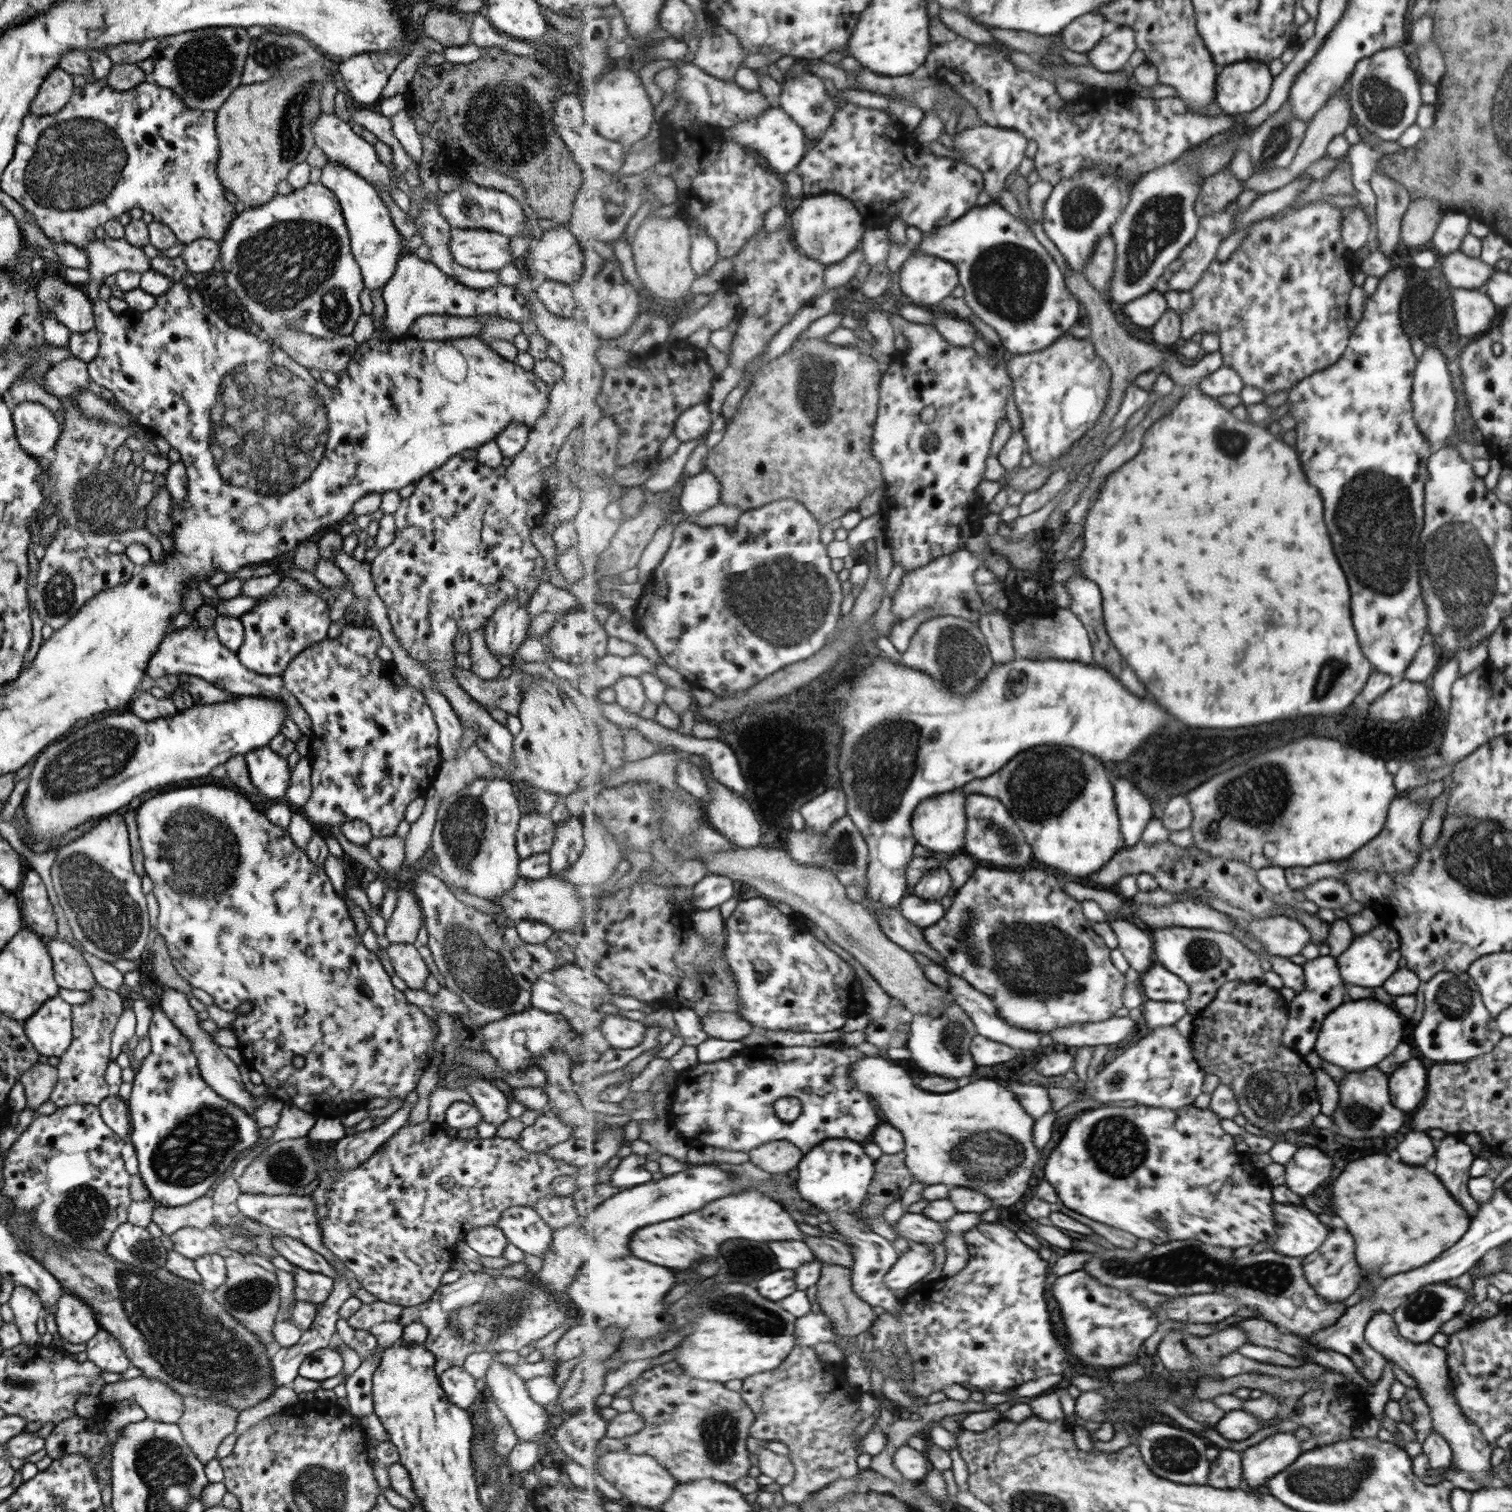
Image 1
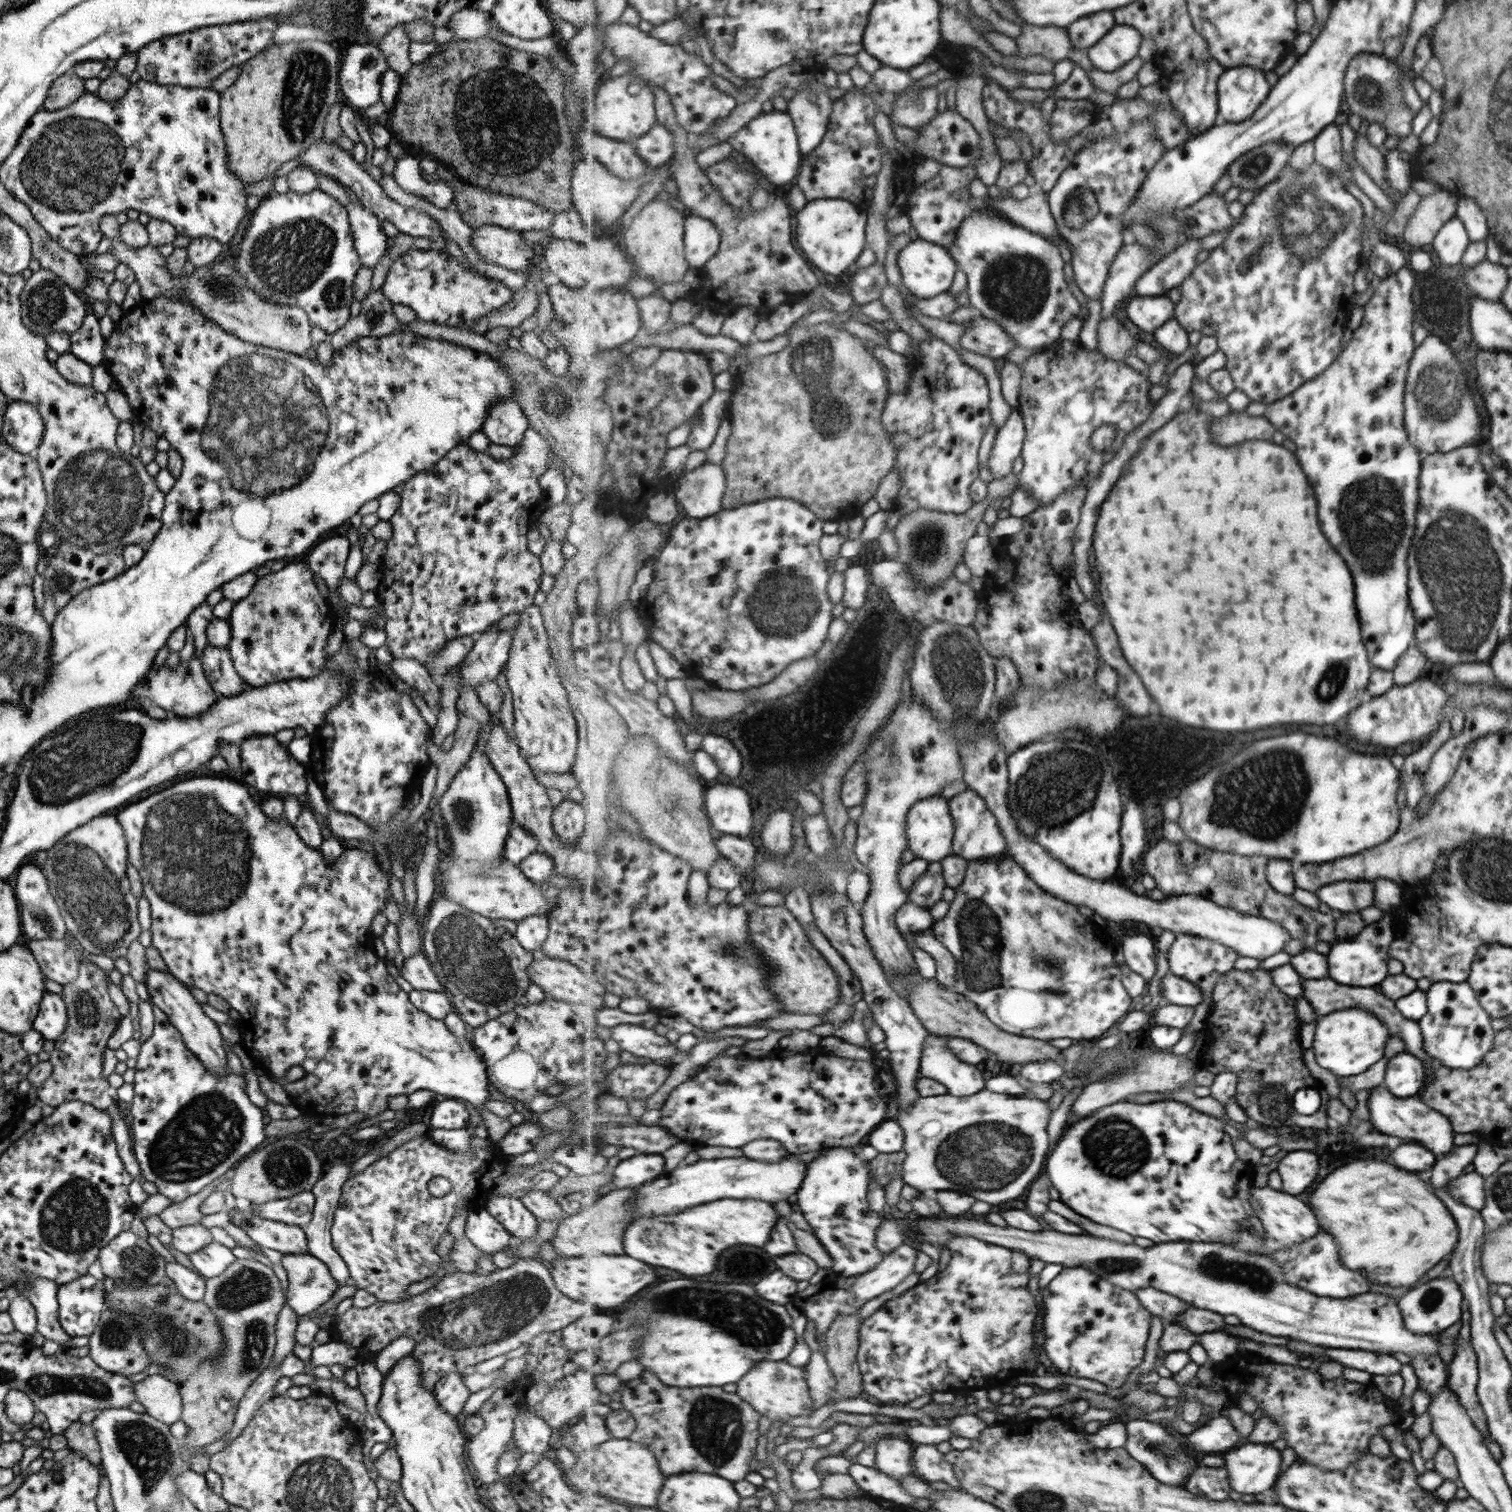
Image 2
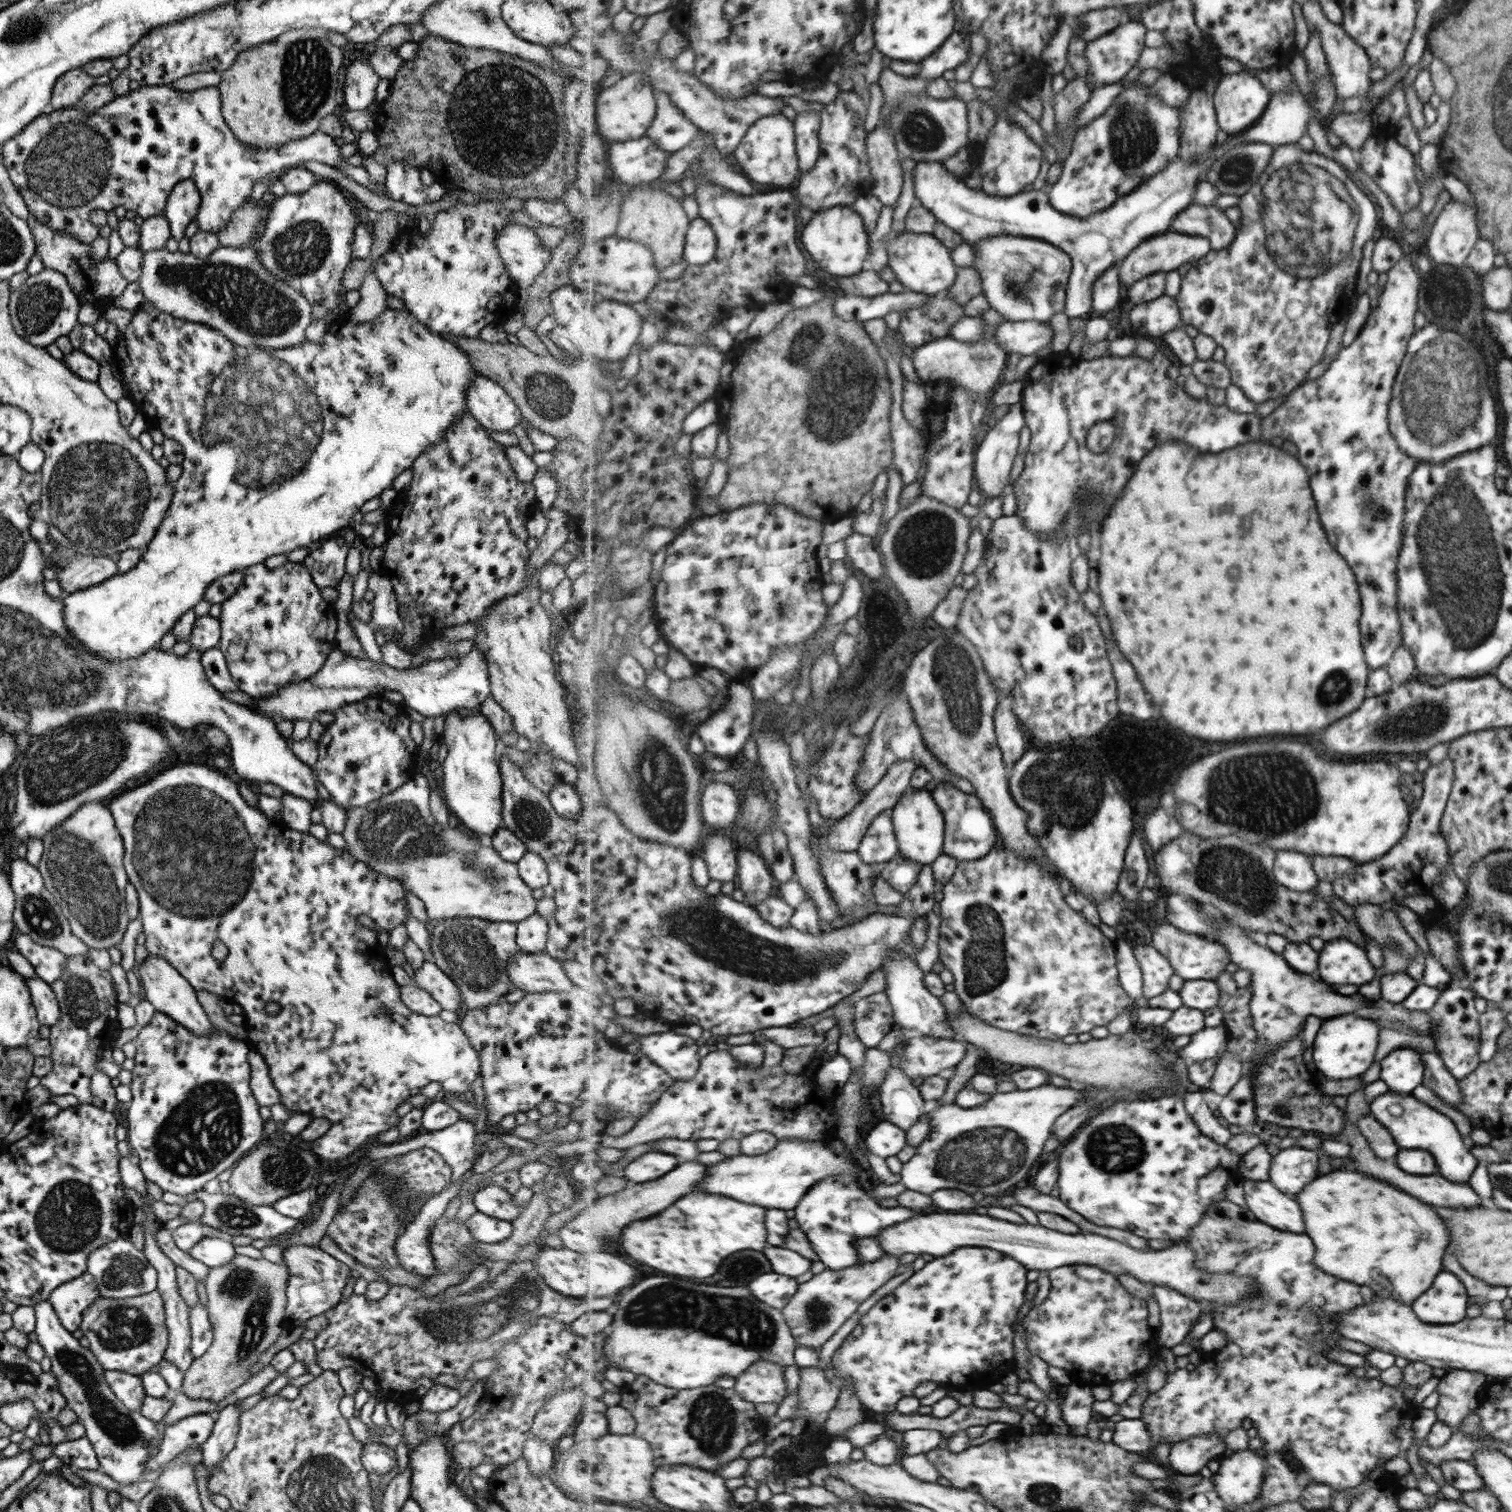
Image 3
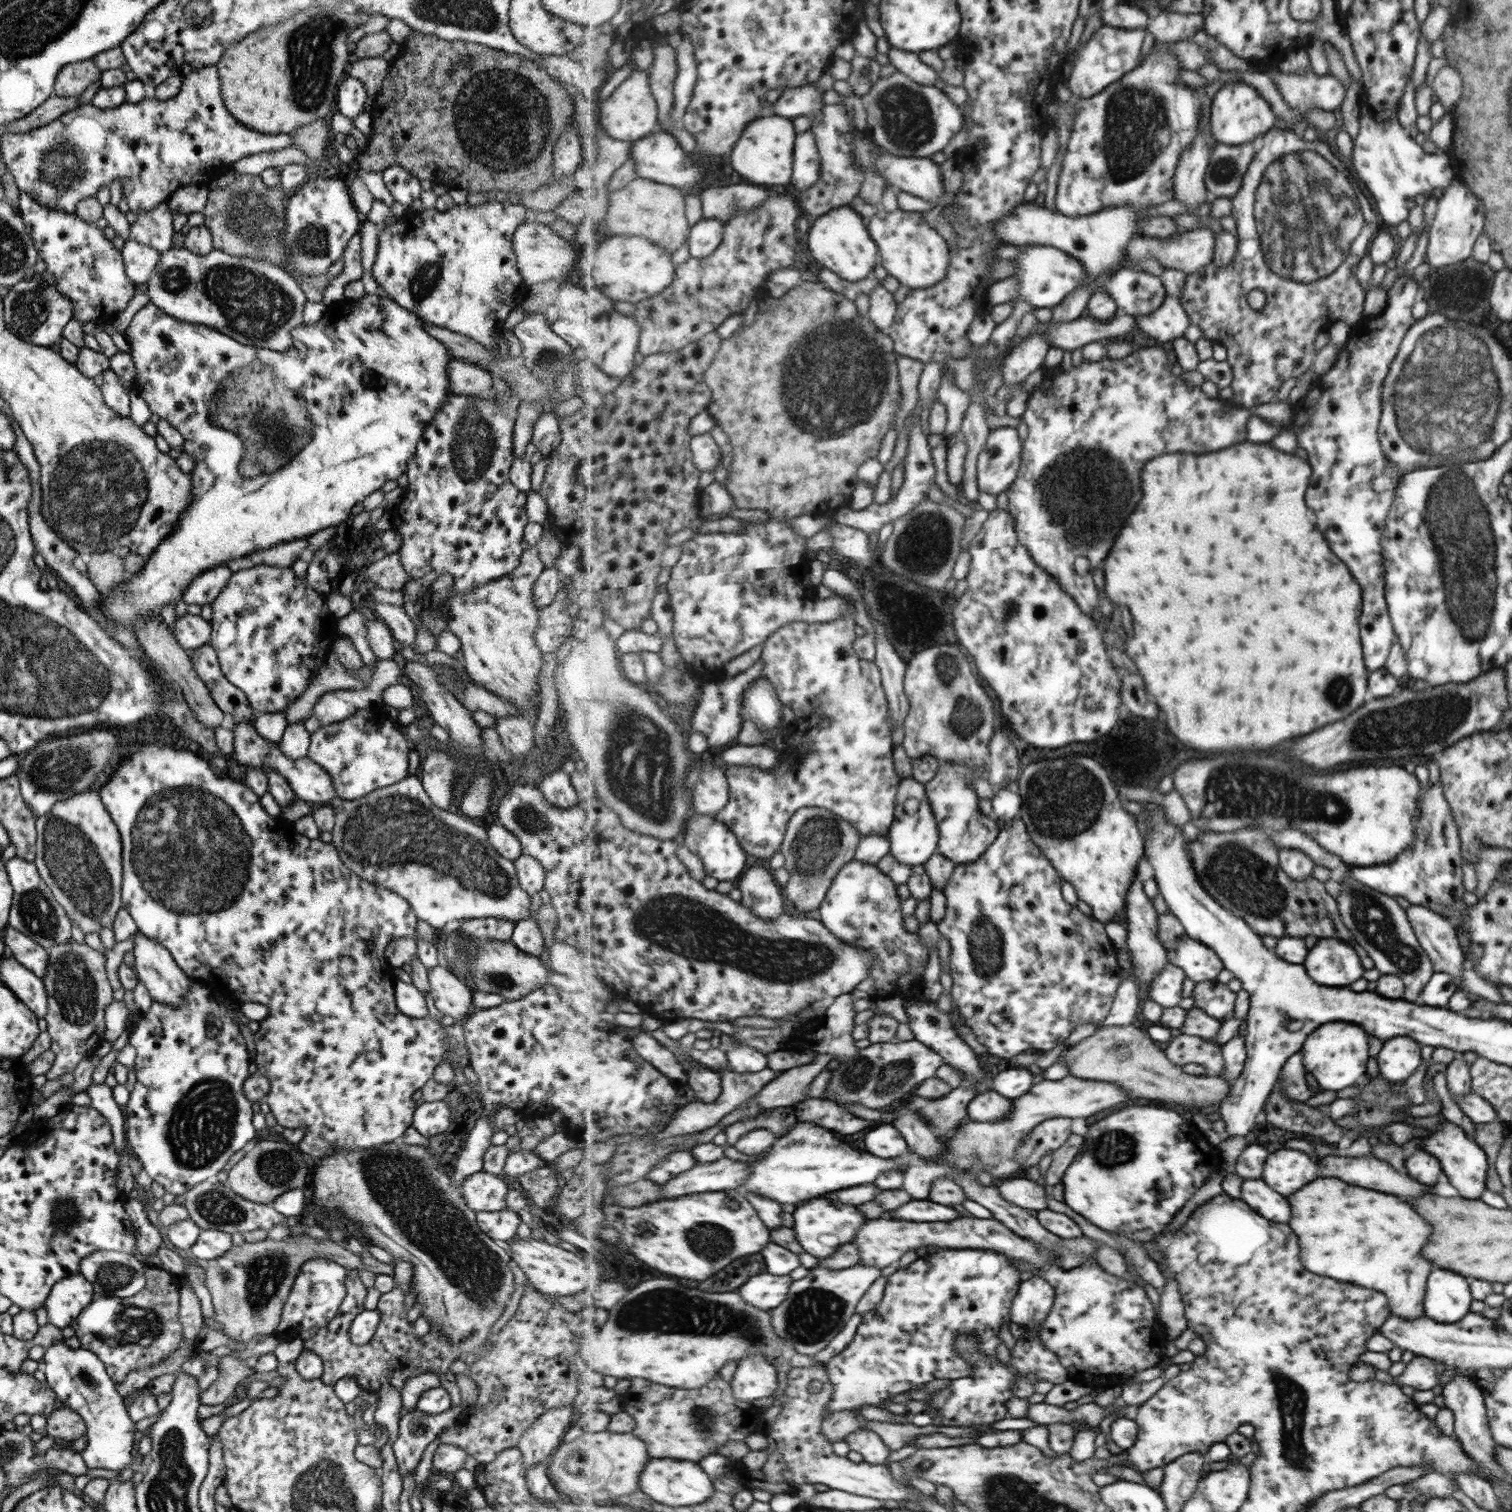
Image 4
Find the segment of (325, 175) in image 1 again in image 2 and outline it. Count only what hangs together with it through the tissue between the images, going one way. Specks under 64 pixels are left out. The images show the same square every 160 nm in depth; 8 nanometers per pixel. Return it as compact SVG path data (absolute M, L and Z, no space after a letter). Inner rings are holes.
M352 195L346 208L353 249L358 254L360 266L373 270L390 247L390 239L381 229L381 221L365 211L365 207Z

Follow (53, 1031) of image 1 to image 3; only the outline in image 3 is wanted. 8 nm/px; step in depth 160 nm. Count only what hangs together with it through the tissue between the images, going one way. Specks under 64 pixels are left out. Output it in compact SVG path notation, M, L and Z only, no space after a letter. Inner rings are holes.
M39 977L24 978L29 996L41 1026L52 1027L59 1018L59 1007L50 985Z

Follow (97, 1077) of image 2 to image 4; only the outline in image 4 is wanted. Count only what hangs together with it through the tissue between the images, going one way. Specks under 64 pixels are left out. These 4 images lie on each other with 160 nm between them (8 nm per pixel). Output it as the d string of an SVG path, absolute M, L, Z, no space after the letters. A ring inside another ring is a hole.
M73 939L47 949L47 966L41 979L47 1001L44 1020L50 1049L54 1052L54 1061L44 1074L47 1080L72 1072L80 1060L93 1055L97 1044L103 1040L104 1008L114 1000L101 953Z

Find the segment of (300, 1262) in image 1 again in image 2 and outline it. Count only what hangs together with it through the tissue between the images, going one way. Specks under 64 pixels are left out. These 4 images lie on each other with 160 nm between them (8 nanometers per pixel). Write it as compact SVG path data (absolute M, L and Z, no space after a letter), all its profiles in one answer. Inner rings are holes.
M251 1207L246 1210L233 1208L228 1212L230 1221L239 1227L259 1248L271 1248L281 1254L307 1253L307 1240L302 1228L273 1220L259 1218Z

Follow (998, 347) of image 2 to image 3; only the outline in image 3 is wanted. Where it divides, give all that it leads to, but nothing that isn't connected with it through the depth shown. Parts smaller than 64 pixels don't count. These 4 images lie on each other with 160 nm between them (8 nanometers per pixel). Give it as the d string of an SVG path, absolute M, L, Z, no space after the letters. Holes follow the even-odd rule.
M1038 320L1021 322L1005 321L996 327L993 338L1001 344L1003 351L1032 355L1041 348L1054 344L1055 329L1051 325L1044 325Z

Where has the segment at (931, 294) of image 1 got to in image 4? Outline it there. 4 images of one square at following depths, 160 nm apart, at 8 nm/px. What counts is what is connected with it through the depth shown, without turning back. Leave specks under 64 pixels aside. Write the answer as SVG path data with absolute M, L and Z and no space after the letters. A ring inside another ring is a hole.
M881 207L868 226L870 235L880 248L882 266L889 275L911 289L928 289L940 285L952 266L952 252L945 238L923 220L921 212L887 211Z

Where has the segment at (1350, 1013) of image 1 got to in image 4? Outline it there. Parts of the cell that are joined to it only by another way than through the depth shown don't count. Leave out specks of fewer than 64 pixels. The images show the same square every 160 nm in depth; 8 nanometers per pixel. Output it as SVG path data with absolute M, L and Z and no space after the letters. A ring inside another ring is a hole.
M1331 1022L1329 1026L1321 1026L1321 1030L1313 1030L1304 1041L1299 1055L1299 1067L1311 1074L1320 1090L1341 1090L1351 1086L1363 1072L1367 1060L1367 1034L1359 1026L1351 1026L1347 1022Z

